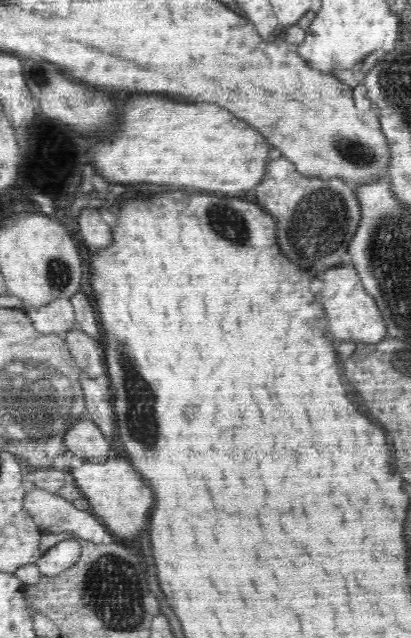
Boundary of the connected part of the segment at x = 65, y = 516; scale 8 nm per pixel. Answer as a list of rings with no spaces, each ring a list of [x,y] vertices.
[[[33,489],[26,493],[23,506],[43,534],[71,530],[81,539],[95,544],[113,541],[111,532],[99,518],[87,510],[77,510],[71,501],[58,493],[51,494],[45,490]]]

